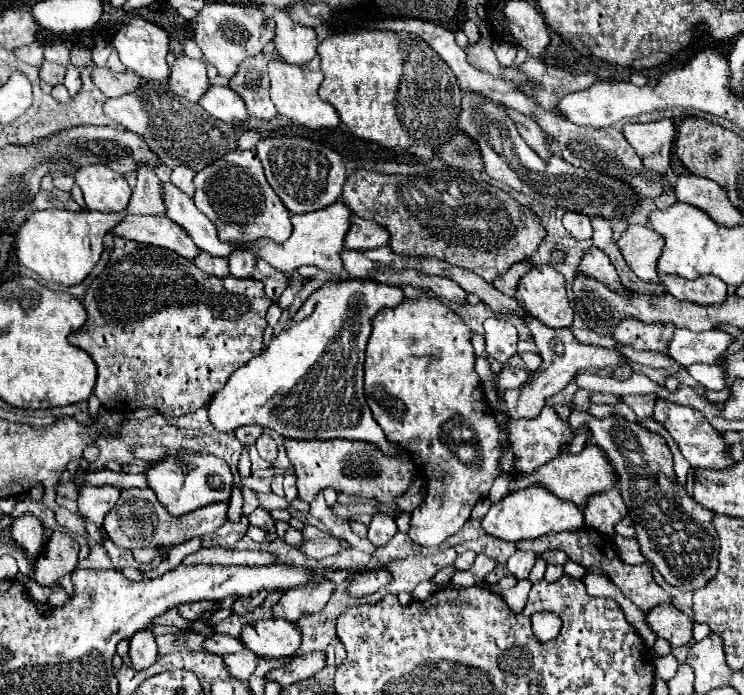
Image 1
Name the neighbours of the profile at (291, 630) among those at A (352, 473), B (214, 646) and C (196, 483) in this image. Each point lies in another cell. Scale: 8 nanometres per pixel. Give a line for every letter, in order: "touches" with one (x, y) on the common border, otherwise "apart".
A: apart
B: touches (242, 642)
C: apart

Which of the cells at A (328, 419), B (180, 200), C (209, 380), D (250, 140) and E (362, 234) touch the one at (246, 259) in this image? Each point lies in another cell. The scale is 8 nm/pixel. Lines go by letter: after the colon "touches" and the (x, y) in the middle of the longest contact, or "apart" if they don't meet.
A: apart
B: touches (231, 252)
C: touches (238, 277)
D: apart
E: apart

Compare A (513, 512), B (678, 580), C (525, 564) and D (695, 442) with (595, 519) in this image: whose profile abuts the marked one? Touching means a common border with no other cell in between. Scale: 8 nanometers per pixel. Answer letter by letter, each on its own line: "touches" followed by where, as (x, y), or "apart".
A: touches (583, 516)
B: touches (623, 500)
C: apart
D: apart

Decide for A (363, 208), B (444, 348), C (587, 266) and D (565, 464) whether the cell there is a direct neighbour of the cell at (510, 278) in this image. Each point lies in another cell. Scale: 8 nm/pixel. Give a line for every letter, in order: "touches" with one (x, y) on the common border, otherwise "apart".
A: touches (509, 268)
B: apart
C: apart
D: apart

